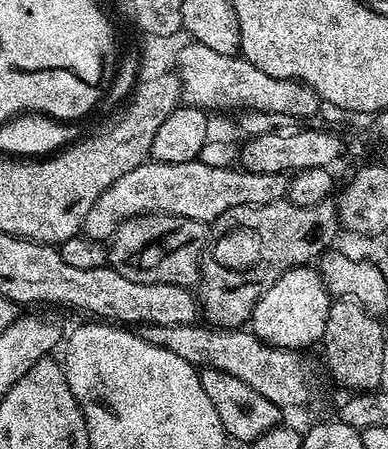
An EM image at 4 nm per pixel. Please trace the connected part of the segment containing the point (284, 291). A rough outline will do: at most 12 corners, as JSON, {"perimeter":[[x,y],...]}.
{"perimeter":[[314,267],[284,271],[248,325],[264,345],[309,350],[332,298]]}

